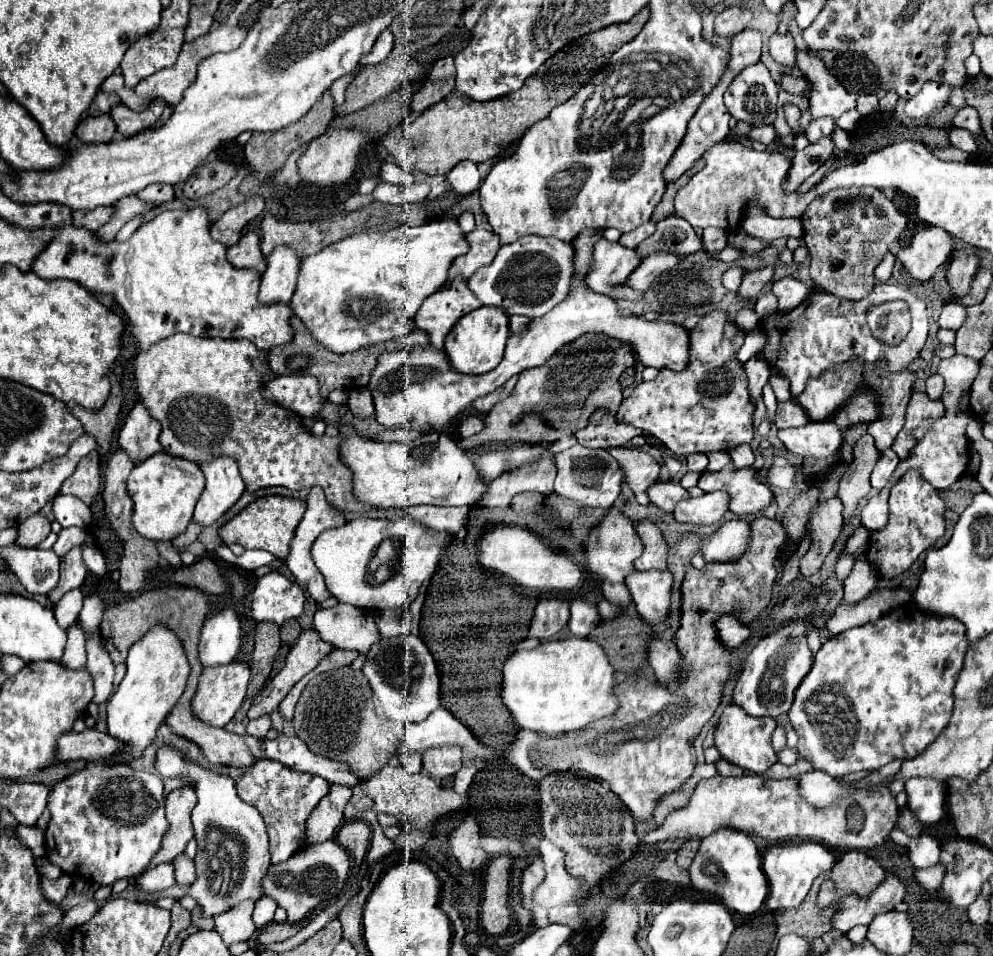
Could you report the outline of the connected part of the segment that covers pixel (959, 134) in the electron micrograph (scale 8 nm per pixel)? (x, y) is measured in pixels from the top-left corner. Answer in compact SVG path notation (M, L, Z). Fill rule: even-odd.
M951 128L949 130L949 140L951 140L951 144L955 148L959 148L959 150L963 150L967 154L977 152L977 144L975 144L973 136L967 130L963 130L963 128Z

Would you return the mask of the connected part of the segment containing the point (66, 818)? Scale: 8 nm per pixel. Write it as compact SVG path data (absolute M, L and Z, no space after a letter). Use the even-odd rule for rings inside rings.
M91 762L83 770L63 778L49 794L49 812L51 820L45 830L45 856L65 874L81 876L95 884L113 884L121 878L143 874L149 868L151 858L159 852L163 836L169 830L161 778L157 774L133 770L127 764L103 766Z

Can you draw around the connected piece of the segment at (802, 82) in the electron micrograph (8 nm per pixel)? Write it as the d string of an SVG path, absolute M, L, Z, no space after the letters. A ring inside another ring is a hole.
M783 76L781 86L783 86L787 92L797 94L797 96L805 96L805 92L807 92L807 80L805 80L805 76L799 76L799 78Z

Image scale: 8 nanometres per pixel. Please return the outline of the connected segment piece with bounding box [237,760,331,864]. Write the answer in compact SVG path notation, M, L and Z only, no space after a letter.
M259 760L253 768L247 768L243 772L243 778L237 782L237 794L245 802L255 806L263 816L269 832L269 852L273 864L285 862L305 846L305 822L319 800L329 792L329 786L331 784L321 776L297 772L271 760Z

